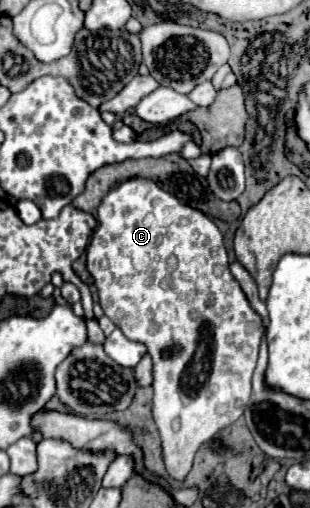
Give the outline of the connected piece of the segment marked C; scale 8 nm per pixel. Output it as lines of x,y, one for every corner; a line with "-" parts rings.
148,178
126,180
126,182
118,184
116,188
112,188
102,198
102,202
98,206
98,226
96,226
94,234
92,234
92,240
90,240
88,248
86,248
86,268
92,274
94,284
98,288
98,300
100,300
100,306
102,306
104,314
124,332
126,338
142,342
148,348
148,354
152,356
152,374
154,374
154,382
152,382
152,388
154,388
152,416
154,416
154,422
156,422
160,438
162,438
166,470
176,482
184,482
184,478
188,476
188,472
192,468
194,454
198,452
198,448
204,442
208,442
210,438
214,438
222,428
230,426
232,422
236,422
244,414
244,406
248,404
248,398
250,398
250,380
252,380
252,374
254,374
254,368
256,368
260,342
262,342
262,338
266,334
262,318
252,310
246,294
240,288
240,284
230,274
228,254
226,254
226,248
224,248
224,242
222,242
222,232
218,230
218,226
208,216
204,216
202,212
198,212
198,210
190,208
188,204
180,202
176,196
168,194
154,180
148,180

